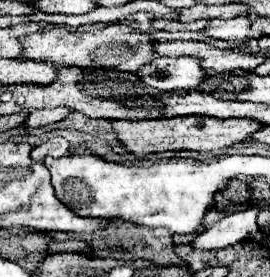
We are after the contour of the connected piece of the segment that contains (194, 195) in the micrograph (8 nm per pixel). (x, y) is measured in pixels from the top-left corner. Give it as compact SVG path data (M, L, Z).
M64 156L64 158L46 158L44 164L52 174L52 186L56 192L56 198L68 206L78 216L88 218L122 218L140 226L158 228L164 226L172 234L196 234L204 230L204 214L214 208L214 194L224 192L230 184L230 180L238 178L240 172L236 172L234 158L240 156L226 156L222 160L216 160L212 164L188 164L186 160L178 162L154 162L152 166L124 166L124 164L112 164L98 156Z

